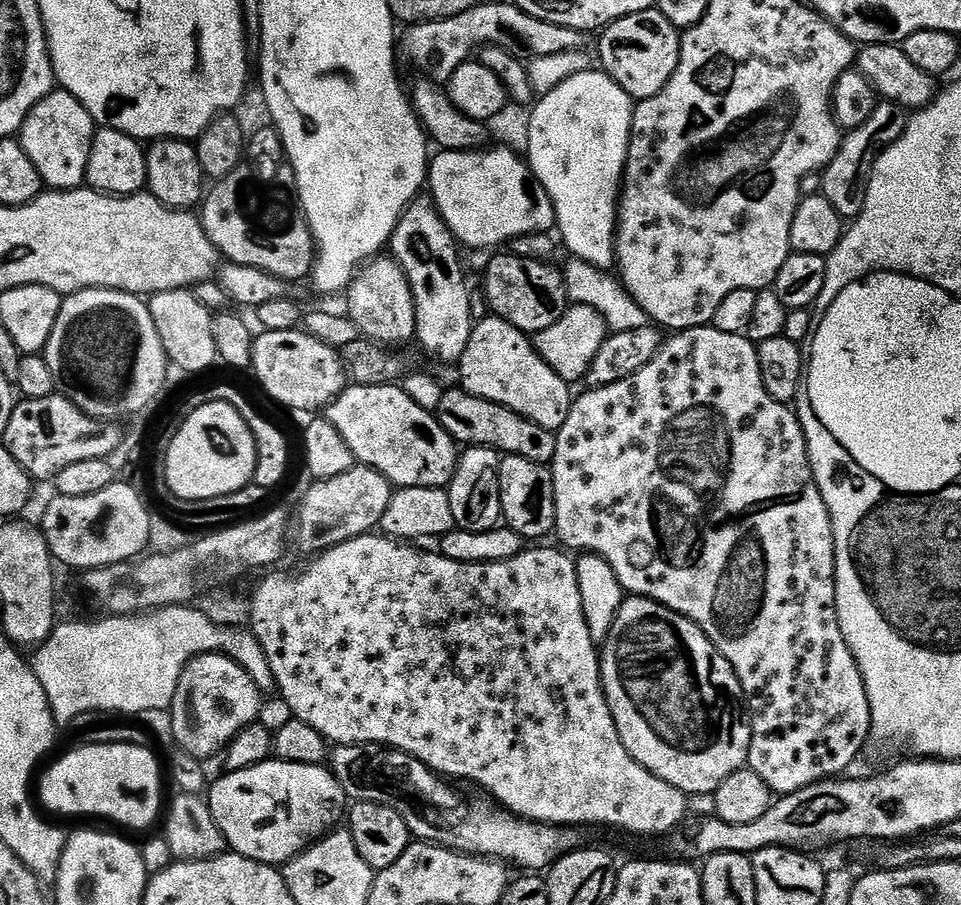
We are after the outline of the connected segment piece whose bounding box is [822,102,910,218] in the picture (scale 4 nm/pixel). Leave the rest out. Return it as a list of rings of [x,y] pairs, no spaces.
[[[880,102],[861,125],[851,129],[841,139],[836,156],[822,172],[822,177],[824,176],[822,194],[831,201],[841,218],[855,218],[860,215],[866,202],[868,180],[872,176],[872,166],[876,163],[877,156],[904,133],[909,119],[909,109],[903,105],[897,102]]]

